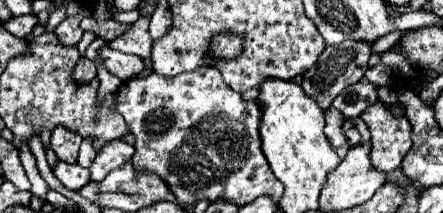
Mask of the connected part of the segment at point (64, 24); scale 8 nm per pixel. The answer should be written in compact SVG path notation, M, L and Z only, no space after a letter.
M64 18L56 26L56 36L62 44L78 44L82 38L84 30L80 30L80 18Z

